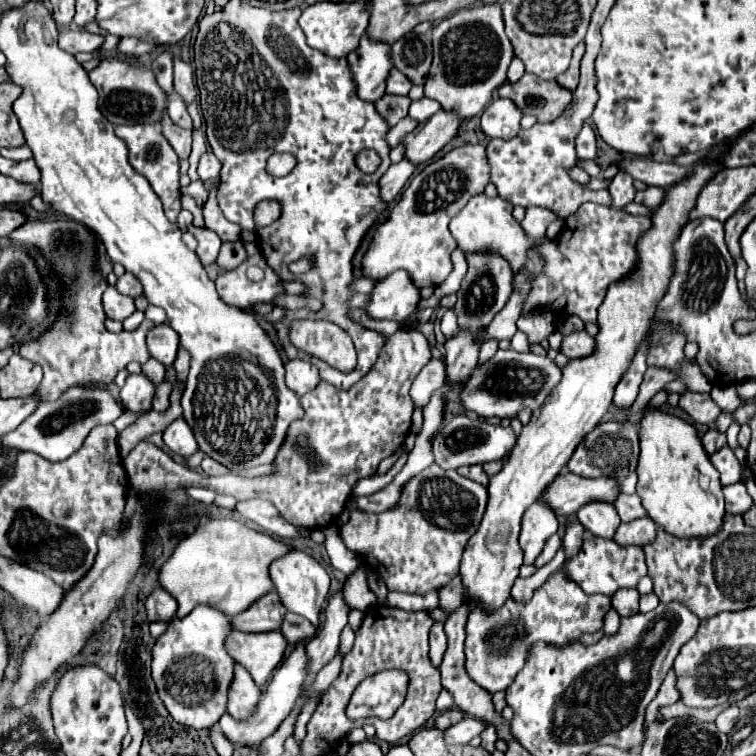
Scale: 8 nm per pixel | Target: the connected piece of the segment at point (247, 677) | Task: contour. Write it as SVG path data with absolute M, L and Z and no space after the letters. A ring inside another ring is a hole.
M237 664L237 672L229 688L229 714L235 720L249 718L255 712L259 698L261 698L261 690L253 682L251 674Z

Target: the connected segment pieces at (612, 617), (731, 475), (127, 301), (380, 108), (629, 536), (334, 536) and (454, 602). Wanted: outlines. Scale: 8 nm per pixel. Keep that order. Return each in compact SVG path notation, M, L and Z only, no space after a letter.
M611 608L607 614L605 614L605 618L603 618L603 630L607 632L607 634L613 634L615 630L617 630L617 626L619 626L619 614L617 614L617 610L615 608Z
M723 446L721 450L717 450L711 456L711 462L719 470L723 486L729 486L729 484L735 484L741 480L741 464L729 446Z
M109 286L103 292L103 308L105 308L107 318L125 320L127 316L131 316L135 312L135 302L131 296L123 296L113 286Z
M385 94L383 98L379 98L375 102L375 108L381 114L381 118L385 118L385 122L389 126L395 126L401 118L407 116L409 104L411 104L409 96L391 96L391 94Z
M643 516L633 522L621 522L613 540L621 546L629 546L629 544L645 546L649 544L649 540L653 540L655 532L657 532L657 524L649 516Z
M329 525L323 528L326 538L325 548L333 567L348 576L357 568L360 560L357 554L346 549L338 531L339 528L336 525Z
M453 578L445 588L439 590L439 608L453 612L461 606L461 578Z

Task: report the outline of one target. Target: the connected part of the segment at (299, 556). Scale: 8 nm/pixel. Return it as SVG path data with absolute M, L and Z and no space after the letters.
M291 550L285 556L277 558L269 570L271 570L271 580L275 584L275 590L279 592L285 608L289 612L295 612L295 614L307 618L313 626L317 626L319 614L329 596L329 584L331 584L331 578L325 572L325 568L313 556L299 552L299 550Z

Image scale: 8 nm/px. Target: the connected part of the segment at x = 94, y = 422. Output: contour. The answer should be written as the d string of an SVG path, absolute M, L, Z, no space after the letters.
M69 388L65 396L55 400L53 404L39 404L37 410L25 420L17 430L9 432L3 440L3 448L15 450L31 450L47 460L67 460L77 448L81 448L85 436L99 424L111 424L121 416L121 406L117 400L103 388Z

